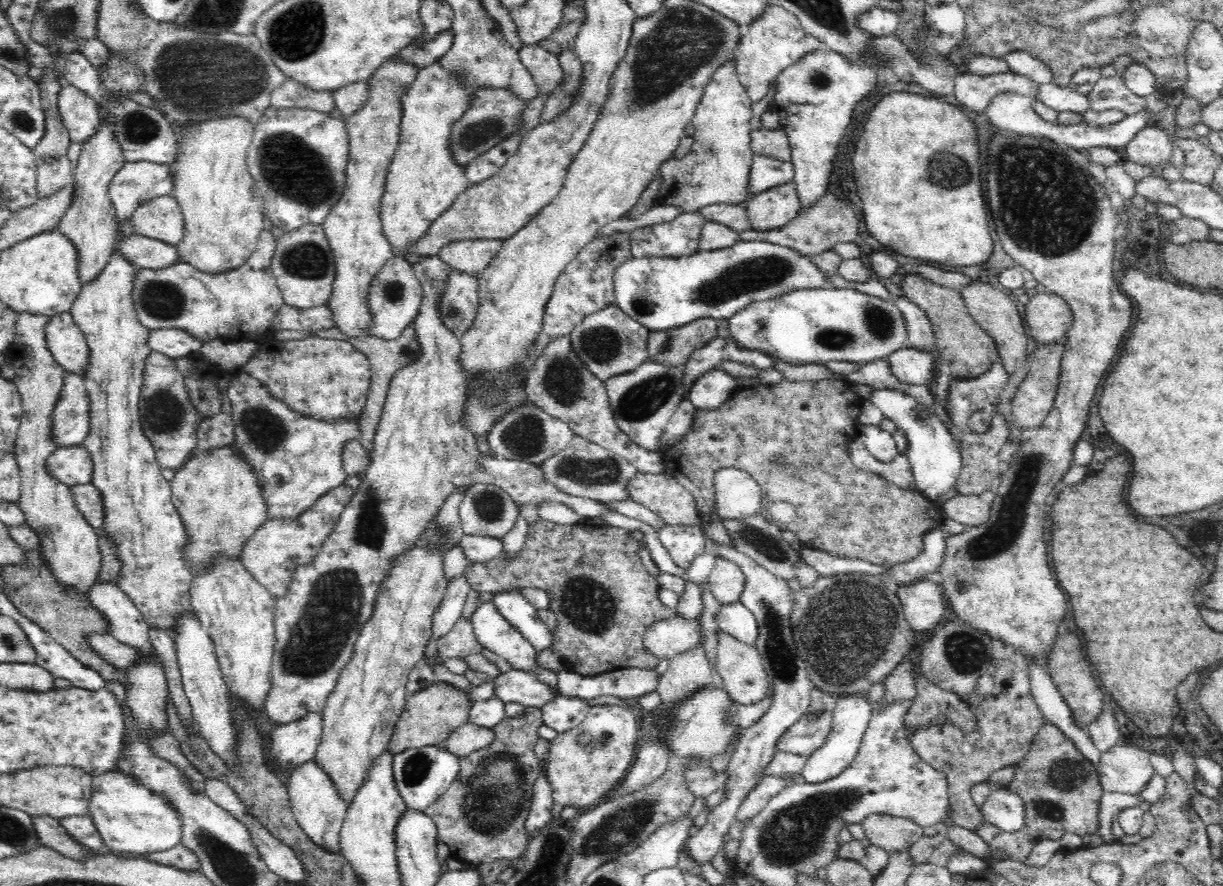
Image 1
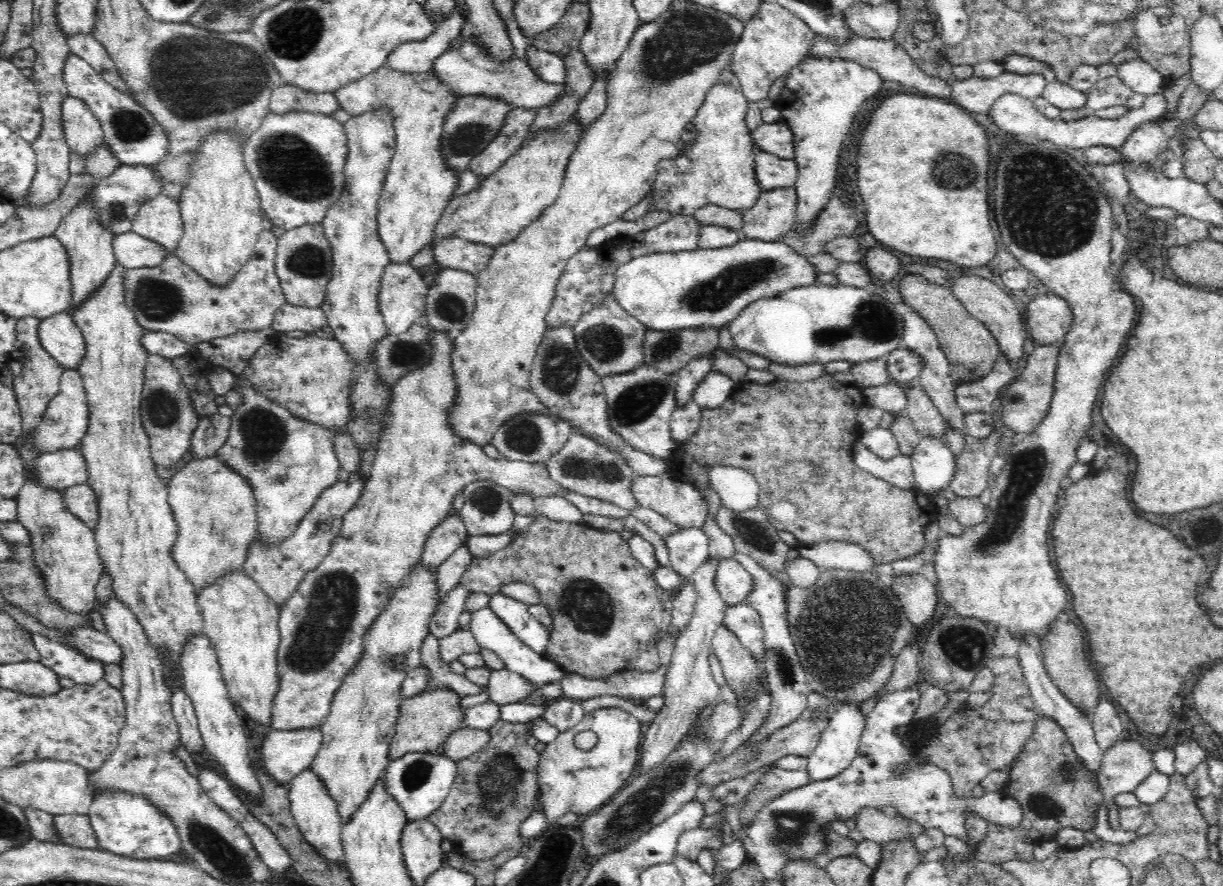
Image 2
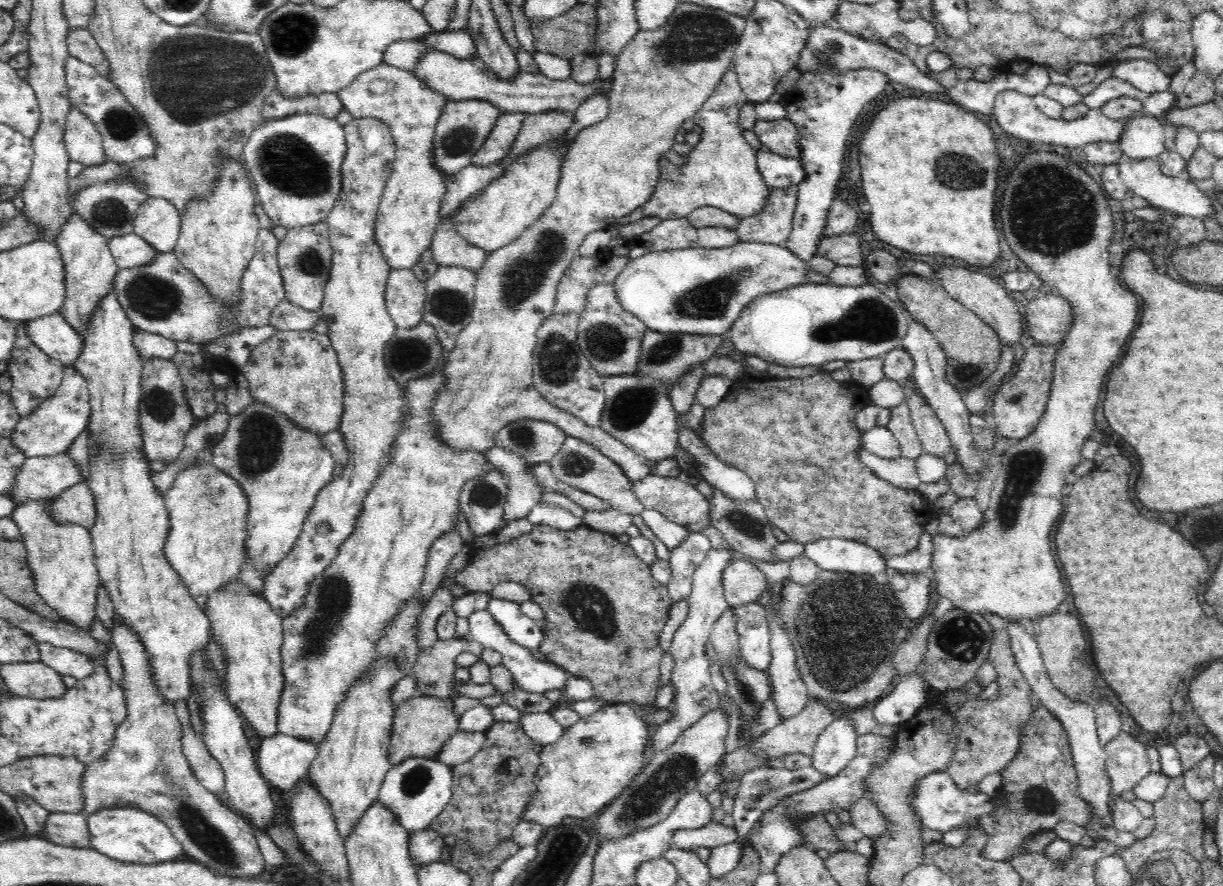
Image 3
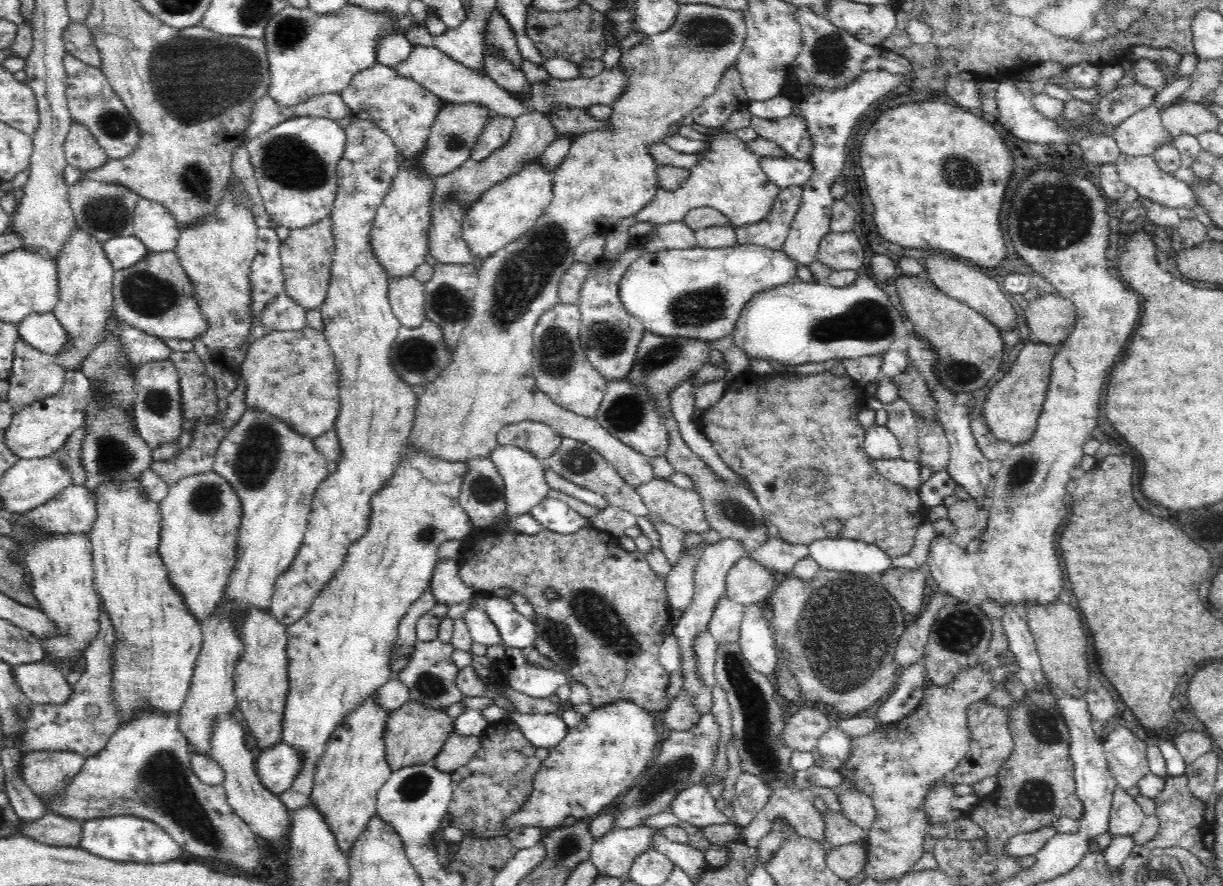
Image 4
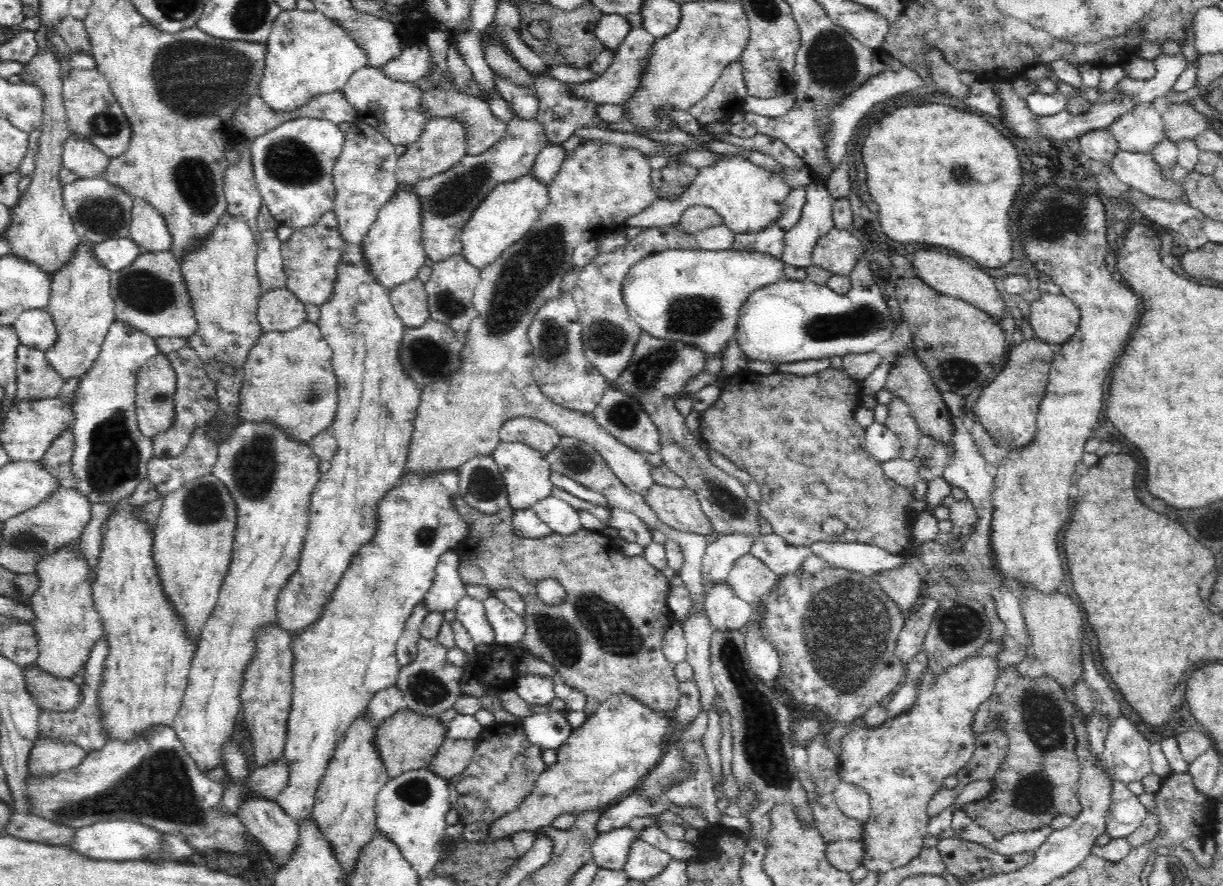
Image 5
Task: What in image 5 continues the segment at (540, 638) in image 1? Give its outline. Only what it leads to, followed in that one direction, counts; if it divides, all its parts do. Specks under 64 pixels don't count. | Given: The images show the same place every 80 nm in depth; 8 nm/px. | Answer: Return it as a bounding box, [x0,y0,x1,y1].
[483,596,525,645]

